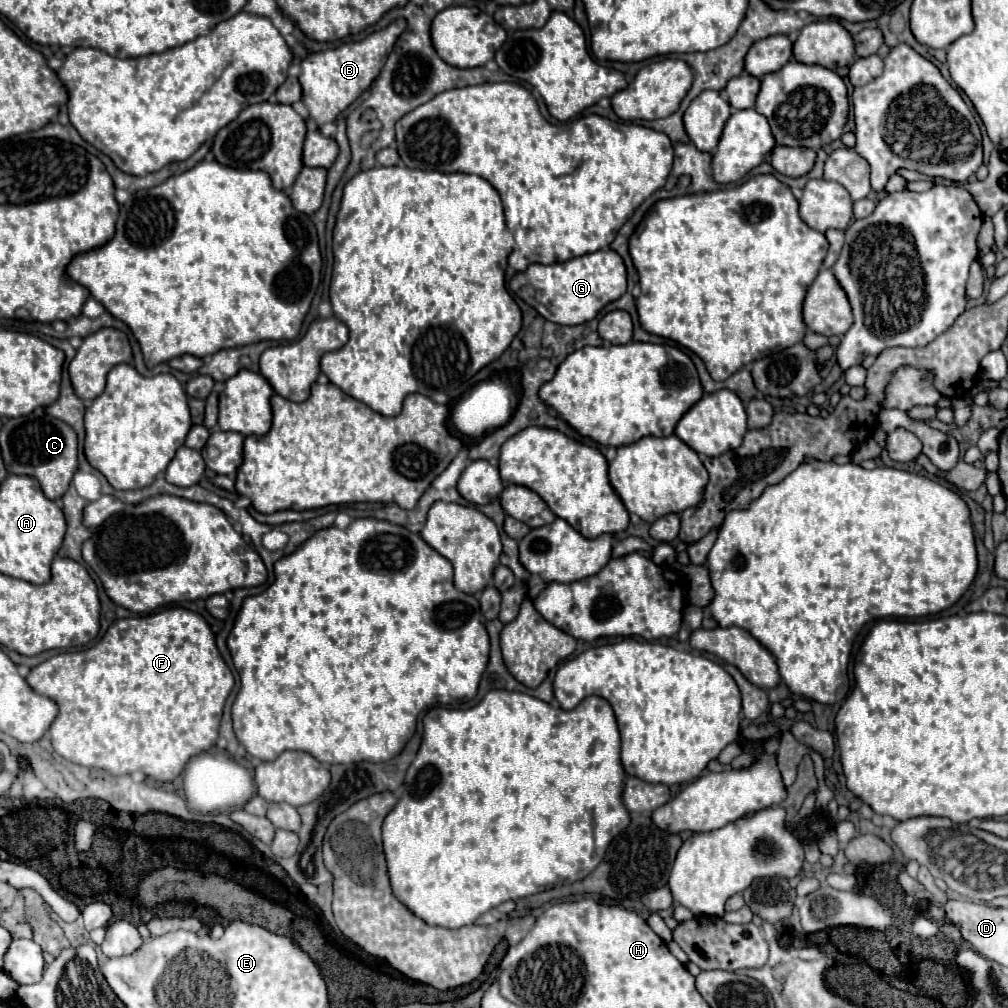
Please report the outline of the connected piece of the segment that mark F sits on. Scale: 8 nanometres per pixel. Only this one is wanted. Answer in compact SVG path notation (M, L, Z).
M166 608L166 610L146 614L146 616L132 616L132 618L118 620L108 628L106 636L96 646L92 646L88 650L82 650L82 652L64 652L64 654L58 654L54 658L48 658L46 662L42 662L40 666L30 670L26 680L38 694L44 694L44 696L52 698L60 708L60 714L56 716L56 720L50 726L52 746L60 756L64 756L66 760L70 760L74 764L80 764L80 766L106 770L114 776L144 772L146 776L154 778L158 782L172 782L184 770L186 762L192 756L198 756L198 754L210 750L216 744L224 702L226 702L226 698L228 698L228 694L234 686L232 670L226 666L224 658L220 656L220 652L216 648L216 642L214 642L214 634L212 634L208 622L200 614L190 612L186 608Z

